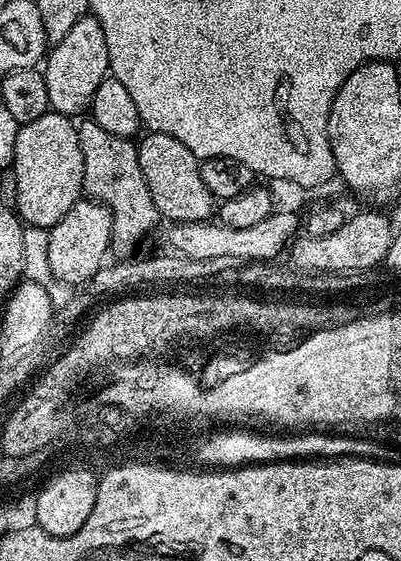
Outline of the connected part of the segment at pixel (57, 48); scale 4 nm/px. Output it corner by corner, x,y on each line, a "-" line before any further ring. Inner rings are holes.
92,16
75,20
71,32
67,32
63,40
52,43
43,62
43,73
49,81
47,96
50,107
66,116
84,115
95,96
95,88
99,88
99,84
103,84
109,74
107,36
103,36
99,20

